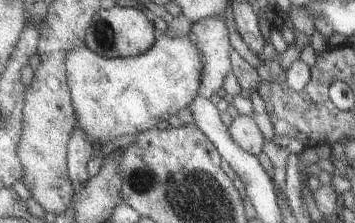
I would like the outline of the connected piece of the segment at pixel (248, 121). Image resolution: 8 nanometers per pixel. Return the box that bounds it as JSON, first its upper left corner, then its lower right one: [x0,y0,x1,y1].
[228,114,264,156]

